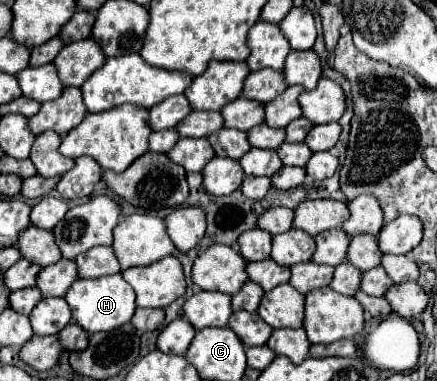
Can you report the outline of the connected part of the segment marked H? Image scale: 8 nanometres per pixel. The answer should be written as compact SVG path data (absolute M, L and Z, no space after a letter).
M122 273L98 279L78 279L72 283L64 297L72 309L72 319L80 323L88 333L110 331L124 323L128 323L136 311L136 293L128 281L124 281Z

